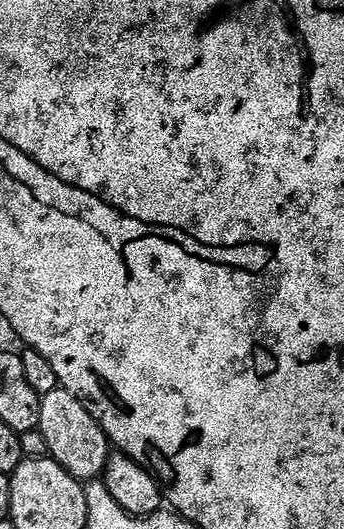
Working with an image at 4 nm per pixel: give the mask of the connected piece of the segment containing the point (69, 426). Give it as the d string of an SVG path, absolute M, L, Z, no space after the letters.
M60 387L56 391L48 391L48 395L41 398L37 429L44 435L48 456L60 463L60 467L64 467L64 471L68 471L68 475L72 475L77 481L85 483L99 480L112 451L110 440L104 435L100 423L92 419L84 403L67 389Z

